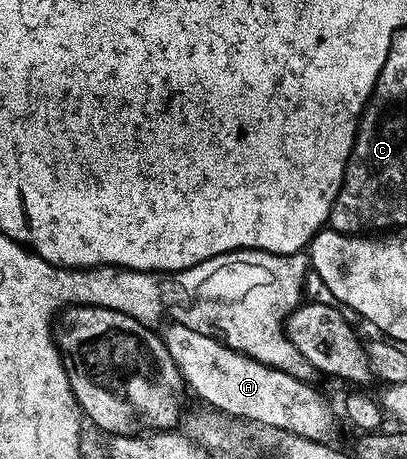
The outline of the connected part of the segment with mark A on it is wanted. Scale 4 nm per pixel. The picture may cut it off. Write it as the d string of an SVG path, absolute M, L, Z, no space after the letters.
M169 322L168 328L162 331L162 338L170 357L178 365L187 388L192 390L206 403L211 410L225 415L231 415L234 419L242 419L245 422L254 422L263 427L278 428L294 433L296 436L304 436L308 440L327 442L331 440L336 421L329 403L323 395L316 392L309 382L288 374L284 370L277 369L257 359L244 355L232 347L221 343L212 335L198 333L181 323Z

